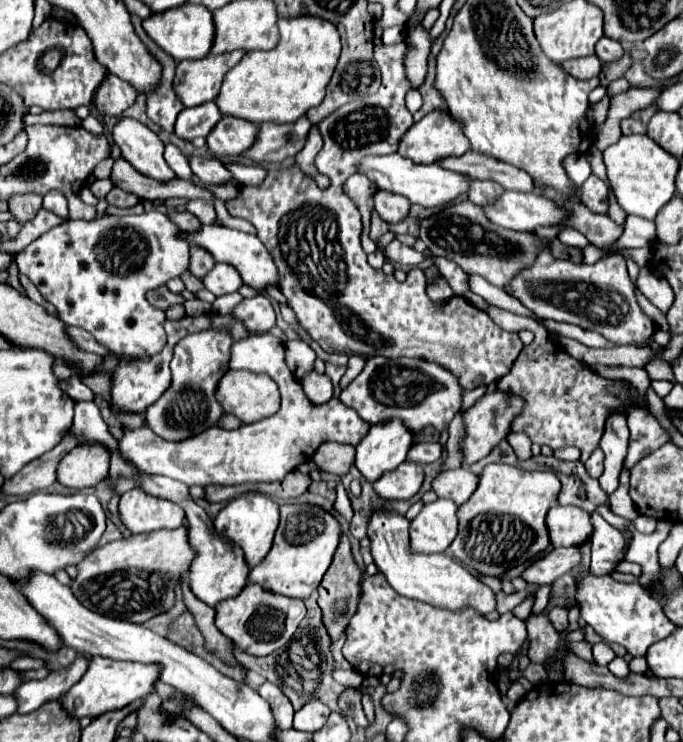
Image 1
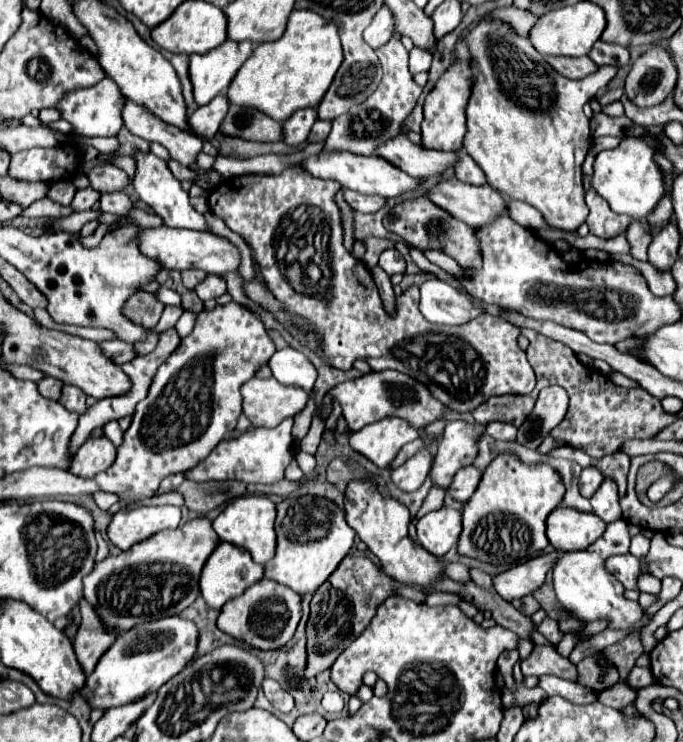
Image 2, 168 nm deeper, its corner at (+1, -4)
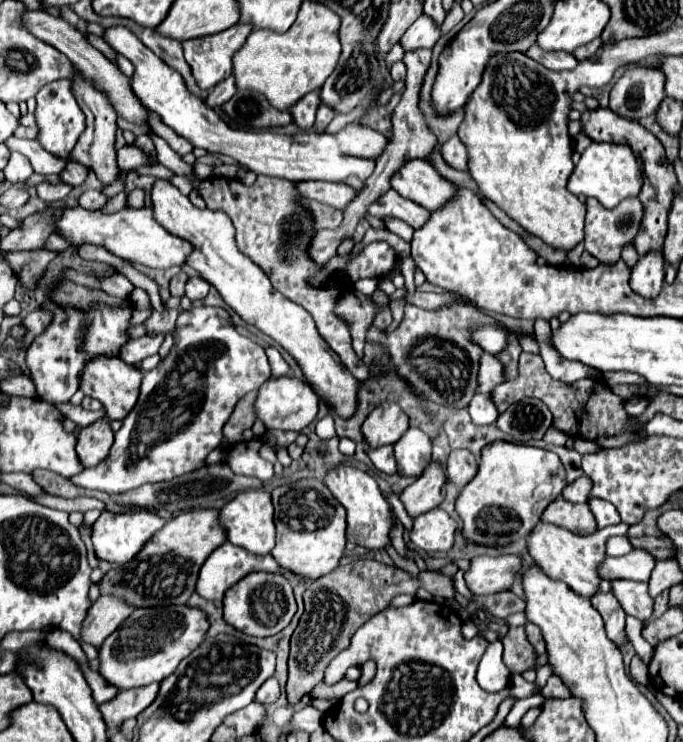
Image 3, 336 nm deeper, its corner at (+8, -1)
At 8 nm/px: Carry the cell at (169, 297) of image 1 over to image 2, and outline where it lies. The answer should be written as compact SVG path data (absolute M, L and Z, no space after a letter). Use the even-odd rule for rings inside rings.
M137 291L133 293L127 303L123 305L121 313L135 325L153 329L163 313L163 303L159 303L155 299L153 293L145 293L145 291Z

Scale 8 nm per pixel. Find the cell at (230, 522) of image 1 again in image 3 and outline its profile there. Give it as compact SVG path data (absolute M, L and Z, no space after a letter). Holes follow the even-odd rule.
M246 490L234 496L222 510L220 510L220 526L226 530L226 538L246 548L252 554L270 554L276 546L276 528L274 528L274 508L270 502L270 494L266 490Z

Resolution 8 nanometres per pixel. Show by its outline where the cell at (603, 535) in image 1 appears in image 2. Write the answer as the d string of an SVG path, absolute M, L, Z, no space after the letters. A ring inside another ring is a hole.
M631 553L627 555L615 555L607 559L607 569L623 583L625 589L639 589L637 587L637 577L639 577L639 559L633 557Z

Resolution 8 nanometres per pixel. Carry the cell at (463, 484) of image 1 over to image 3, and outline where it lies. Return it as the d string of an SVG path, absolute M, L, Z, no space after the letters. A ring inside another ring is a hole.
M454 450L448 456L446 468L448 468L450 482L454 482L458 488L464 488L476 476L478 462L476 462L472 452L468 452L468 450Z

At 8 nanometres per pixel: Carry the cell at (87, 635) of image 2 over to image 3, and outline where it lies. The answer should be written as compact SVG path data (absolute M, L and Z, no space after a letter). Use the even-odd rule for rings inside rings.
M100 596L88 610L82 624L82 642L100 648L104 640L122 624L124 618L132 614L132 606L114 596Z

